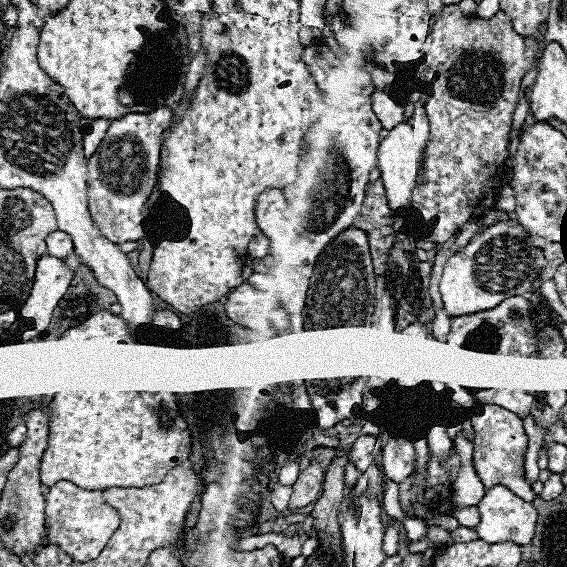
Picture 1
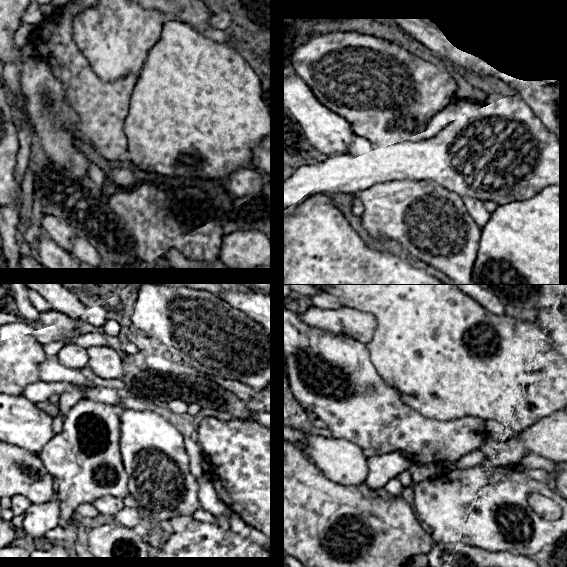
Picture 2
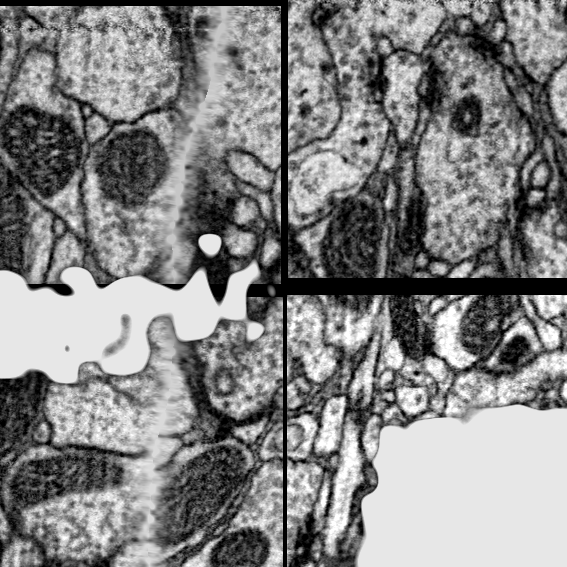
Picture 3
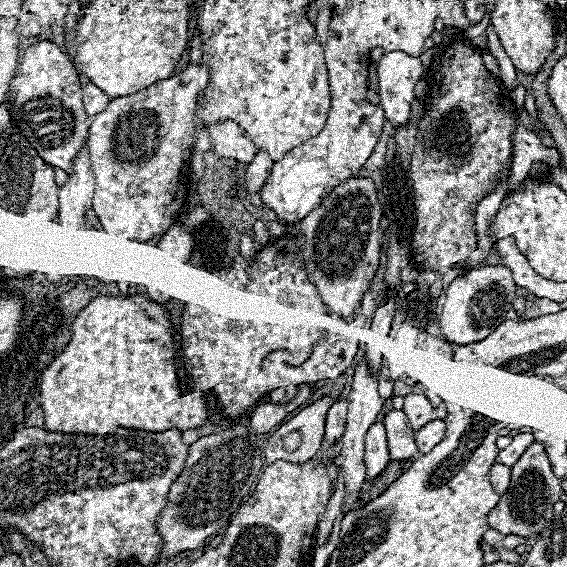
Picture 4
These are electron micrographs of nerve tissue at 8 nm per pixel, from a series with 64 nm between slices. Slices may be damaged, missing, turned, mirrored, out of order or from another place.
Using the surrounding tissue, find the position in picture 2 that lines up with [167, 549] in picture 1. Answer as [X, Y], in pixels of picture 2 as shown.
[53, 105]

